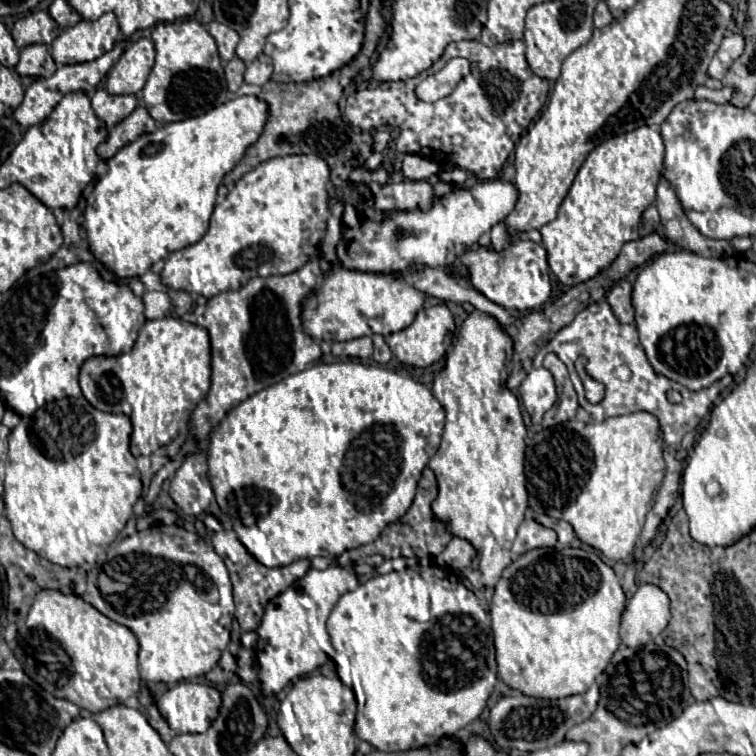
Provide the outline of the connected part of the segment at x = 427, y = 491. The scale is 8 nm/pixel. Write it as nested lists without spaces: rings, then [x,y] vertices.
[[[426,467],[426,469],[422,471],[422,479],[420,479],[420,483],[418,483],[418,491],[416,491],[416,497],[414,497],[412,507],[408,509],[408,513],[406,513],[402,519],[398,519],[396,523],[388,525],[388,527],[380,533],[380,537],[372,544],[369,544],[369,555],[382,555],[384,559],[438,555],[438,553],[444,549],[444,545],[450,541],[452,535],[448,535],[446,525],[440,525],[440,521],[434,521],[434,517],[432,517],[430,503],[434,501],[436,493],[438,493],[438,487],[436,487],[434,473]]]

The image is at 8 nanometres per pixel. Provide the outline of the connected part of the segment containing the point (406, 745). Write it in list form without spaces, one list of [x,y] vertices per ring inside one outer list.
[[[416,565],[416,567],[406,567],[402,571],[392,571],[388,575],[378,575],[378,577],[368,579],[356,591],[350,591],[350,593],[340,597],[340,601],[332,609],[332,615],[328,617],[328,633],[330,633],[330,641],[335,649],[333,660],[336,664],[337,674],[340,680],[350,687],[355,694],[357,702],[355,734],[362,741],[368,741],[372,747],[376,747],[380,751],[418,749],[424,745],[432,745],[442,737],[454,735],[458,729],[466,727],[476,717],[480,717],[480,713],[484,711],[488,697],[494,689],[494,683],[498,679],[496,659],[494,659],[492,649],[490,649],[490,645],[494,645],[492,643],[492,629],[490,629],[490,615],[484,611],[484,607],[480,605],[476,595],[472,591],[468,591],[462,585],[462,581],[448,569],[440,569],[440,567],[424,569],[424,567]]]

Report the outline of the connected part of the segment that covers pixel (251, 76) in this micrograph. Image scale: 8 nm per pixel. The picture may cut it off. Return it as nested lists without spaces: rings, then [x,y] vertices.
[[[260,53],[256,57],[256,61],[252,61],[244,73],[244,81],[252,83],[252,85],[264,85],[270,81],[272,77],[272,59],[264,53]]]

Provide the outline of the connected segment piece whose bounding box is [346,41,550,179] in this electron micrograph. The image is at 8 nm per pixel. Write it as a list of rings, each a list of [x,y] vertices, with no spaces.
[[[460,41],[460,43],[450,43],[442,55],[440,61],[450,61],[454,57],[464,57],[472,61],[472,73],[464,77],[456,91],[438,103],[424,103],[418,101],[418,97],[412,97],[416,85],[424,79],[424,75],[418,75],[414,79],[406,81],[394,81],[394,83],[380,83],[376,89],[360,89],[352,93],[346,99],[346,117],[352,125],[360,129],[378,129],[384,125],[398,127],[398,151],[402,153],[416,153],[424,159],[436,161],[442,165],[442,161],[450,161],[452,165],[472,171],[480,179],[496,179],[500,169],[504,167],[508,155],[512,153],[516,141],[520,139],[522,131],[530,125],[530,121],[540,113],[548,99],[548,89],[550,83],[542,77],[536,77],[526,61],[526,45],[522,41],[510,41],[510,43],[500,43],[494,47],[486,47],[480,41]]]

